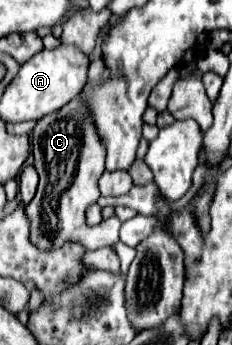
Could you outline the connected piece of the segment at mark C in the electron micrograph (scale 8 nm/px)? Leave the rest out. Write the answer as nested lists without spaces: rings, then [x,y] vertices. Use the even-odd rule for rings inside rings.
[[[81,98],[71,100],[59,112],[53,112],[37,122],[31,132],[33,158],[39,174],[39,186],[35,198],[27,204],[27,216],[31,220],[31,242],[39,248],[61,246],[67,240],[79,240],[88,251],[112,246],[119,241],[121,221],[117,216],[103,220],[97,226],[85,224],[85,208],[100,197],[97,180],[105,168],[106,149],[99,140],[95,120],[91,120],[91,108]],[[49,200],[49,208],[45,204]]]

